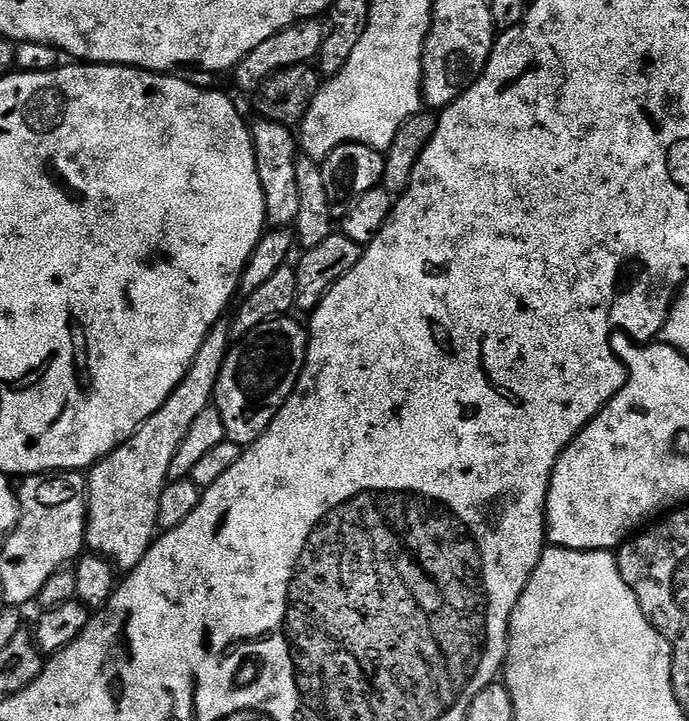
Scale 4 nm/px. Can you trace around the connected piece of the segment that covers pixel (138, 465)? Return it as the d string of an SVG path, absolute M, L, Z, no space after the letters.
M221 322L202 342L194 362L182 382L166 398L166 402L139 430L87 473L88 529L84 531L87 551L112 561L121 573L127 574L142 562L158 536L158 498L169 483L168 471L178 446L190 434L194 418L213 403L218 378L228 357L227 323Z

